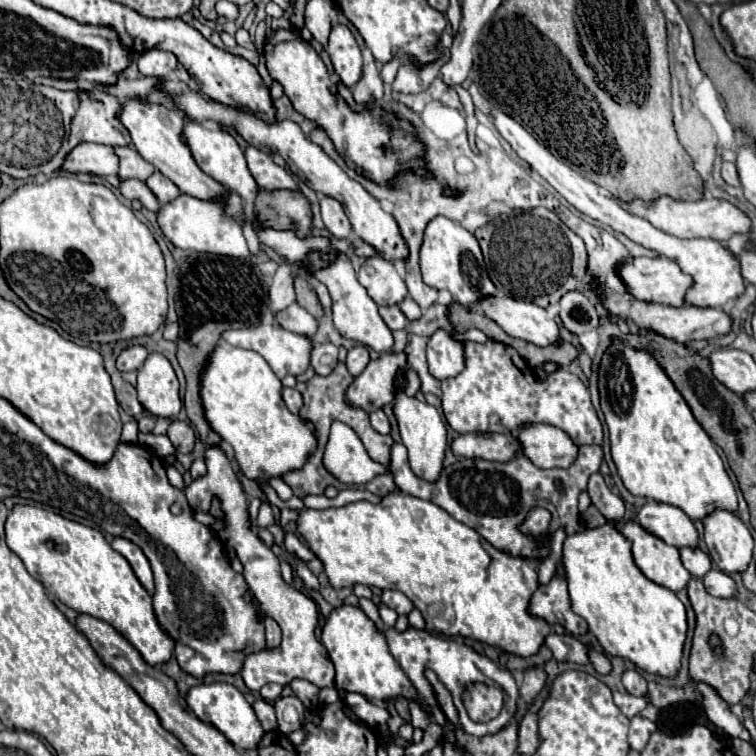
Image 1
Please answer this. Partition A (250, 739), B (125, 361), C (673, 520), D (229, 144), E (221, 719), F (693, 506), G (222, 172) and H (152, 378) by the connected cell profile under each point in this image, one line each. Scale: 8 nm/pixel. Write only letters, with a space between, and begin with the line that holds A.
A E
B
C
D G
F
H

